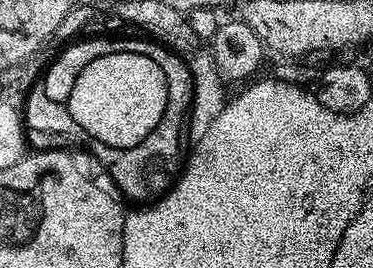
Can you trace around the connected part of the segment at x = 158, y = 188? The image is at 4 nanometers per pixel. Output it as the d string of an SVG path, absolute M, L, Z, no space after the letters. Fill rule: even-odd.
M41 86L31 87L29 91L25 93L24 124L31 133L34 131L39 132L42 136L59 136L60 139L67 140L67 142L62 141L67 145L84 146L85 151L89 153L93 159L95 156L95 158L106 167L106 172L110 175L111 182L115 184L113 187L117 189L127 201L130 199L138 200L134 202L153 202L165 196L166 193L170 191L180 172L180 156L172 156L166 164L164 164L164 160L160 158L160 132L152 130L152 134L148 134L148 138L144 138L144 142L148 142L148 146L154 146L154 148L156 148L156 150L148 150L146 160L136 158L138 144L131 148L109 148L98 140L91 140L90 135L76 122L76 118L72 118L69 107L60 102L52 102L52 98L48 98L48 94L44 94L44 90Z

